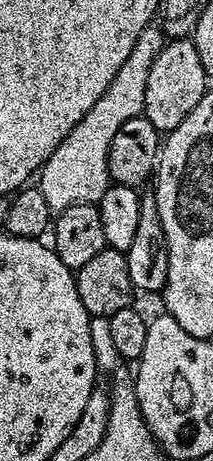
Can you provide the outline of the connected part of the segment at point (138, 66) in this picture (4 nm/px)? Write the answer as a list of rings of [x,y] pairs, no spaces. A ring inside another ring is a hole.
[[[151,24],[136,36],[136,45],[132,47],[132,53],[128,60],[120,67],[120,72],[112,79],[112,84],[88,108],[88,112],[64,136],[64,140],[48,156],[40,173],[36,178],[36,189],[42,193],[44,200],[48,200],[48,208],[51,212],[57,212],[68,208],[77,202],[92,202],[97,204],[104,196],[104,192],[111,186],[110,173],[108,172],[108,148],[112,144],[112,136],[120,132],[120,124],[124,120],[143,117],[144,92],[148,88],[148,72],[152,72],[152,64],[156,56],[160,56],[164,45],[164,35],[157,25]]]

